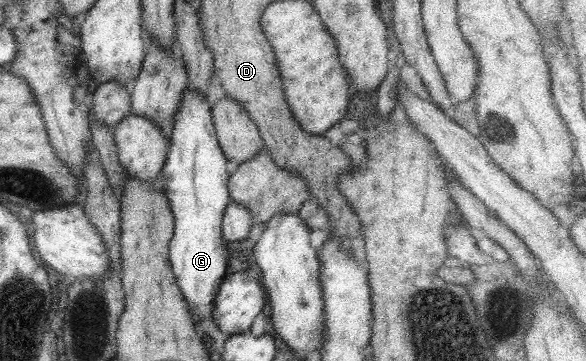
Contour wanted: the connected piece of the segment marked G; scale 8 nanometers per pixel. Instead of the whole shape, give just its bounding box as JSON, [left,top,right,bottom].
[160,91,229,322]

